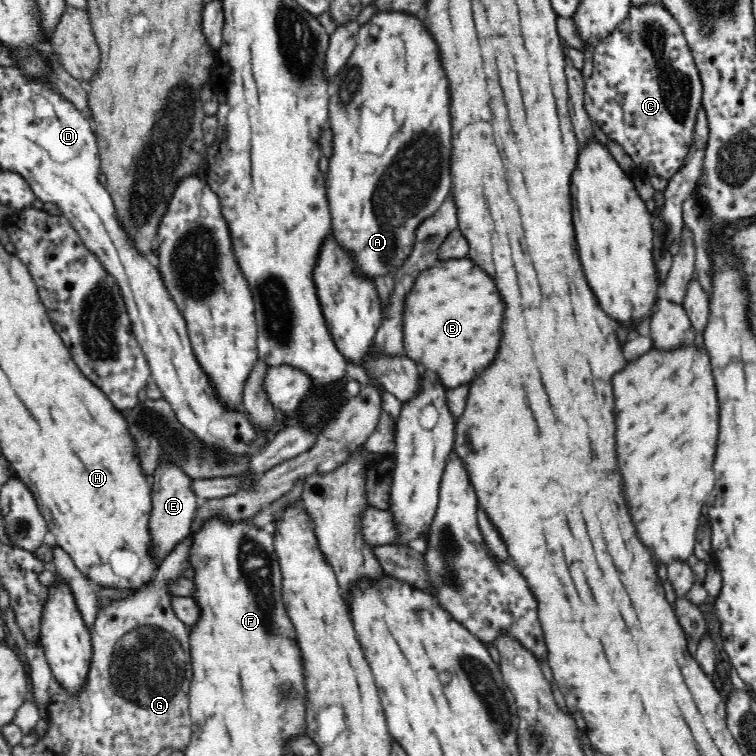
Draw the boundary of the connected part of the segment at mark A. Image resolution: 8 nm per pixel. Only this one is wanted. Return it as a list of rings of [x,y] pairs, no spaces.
[[[376,12],[369,22],[360,27],[358,41],[348,62],[329,84],[329,124],[333,134],[333,151],[329,158],[328,172],[325,175],[326,193],[330,206],[331,234],[338,244],[354,257],[354,271],[366,278],[376,280],[380,276],[395,273],[410,257],[415,242],[415,233],[424,220],[432,217],[451,193],[450,172],[450,92],[448,80],[442,70],[441,56],[433,36],[425,27],[422,18],[408,12]]]

